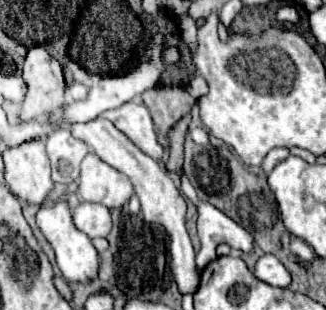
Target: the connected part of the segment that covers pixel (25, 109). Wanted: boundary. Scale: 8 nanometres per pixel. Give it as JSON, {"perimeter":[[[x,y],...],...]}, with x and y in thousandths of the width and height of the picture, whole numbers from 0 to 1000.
{"perimeter":[[[135,145],[86,158],[67,248],[86,268],[86,306],[61,365],[67,390],[92,390],[190,345],[202,287],[190,210],[141,165]]]}

